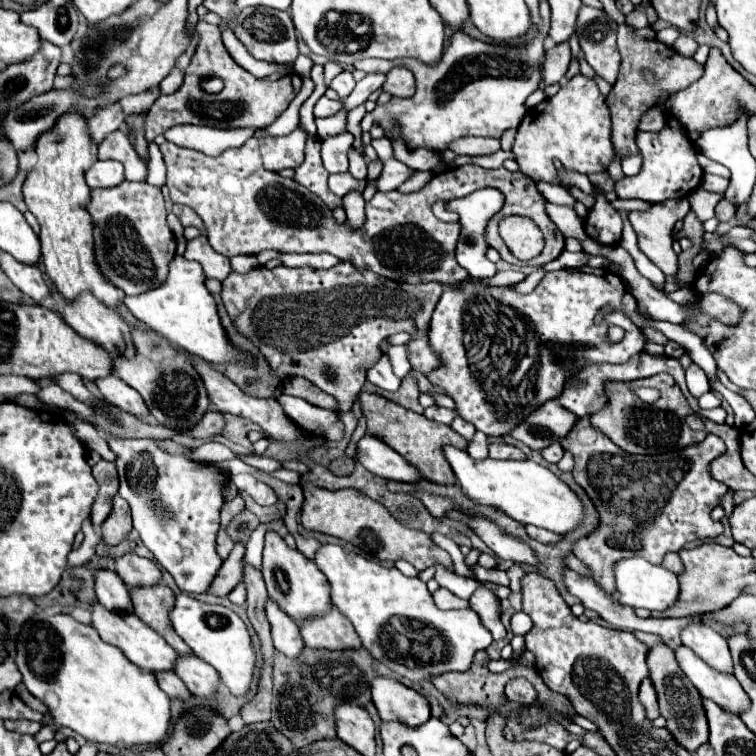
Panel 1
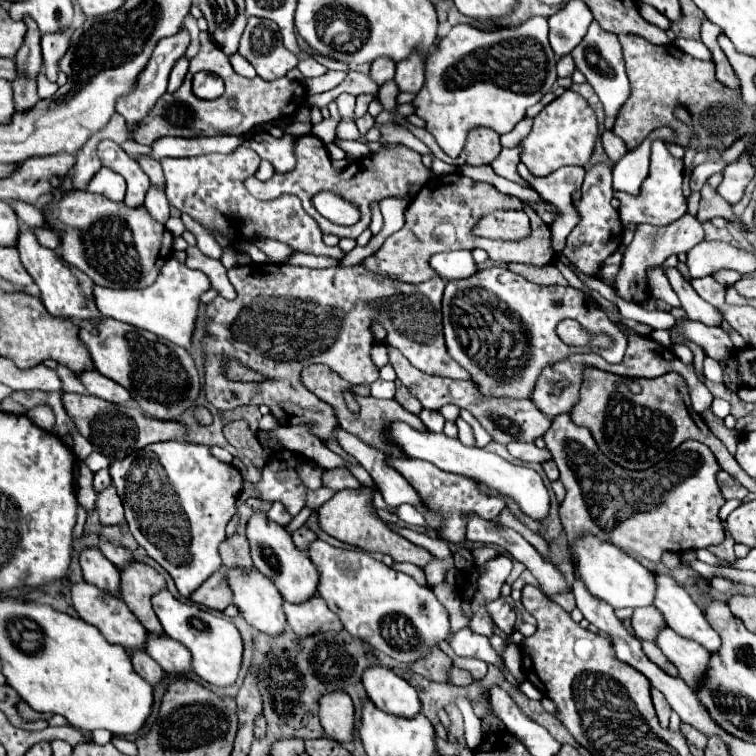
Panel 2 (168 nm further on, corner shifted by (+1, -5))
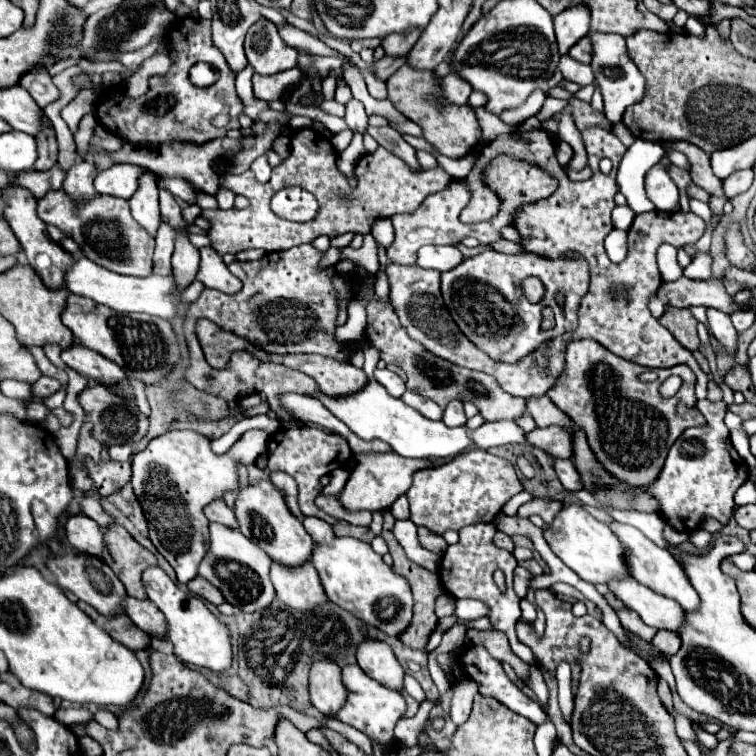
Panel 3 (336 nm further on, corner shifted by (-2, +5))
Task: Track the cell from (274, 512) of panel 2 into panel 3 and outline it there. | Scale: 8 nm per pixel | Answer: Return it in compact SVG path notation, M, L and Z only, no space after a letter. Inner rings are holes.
M284 472L270 474L270 480L272 480L272 484L284 494L284 500L286 500L288 510L290 510L298 520L304 520L304 514L302 514L300 508L298 508L298 488L296 488L294 480L292 480L288 474L284 474Z

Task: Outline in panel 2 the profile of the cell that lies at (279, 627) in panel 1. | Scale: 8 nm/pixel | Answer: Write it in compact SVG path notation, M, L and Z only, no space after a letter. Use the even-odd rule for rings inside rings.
M227 568L225 570L225 582L233 592L233 606L239 608L239 612L243 614L243 618L257 630L265 632L265 634L281 634L287 626L285 622L285 614L283 614L283 598L279 594L279 590L275 588L275 584L271 580L267 580L265 574L261 574L259 570L243 570L243 568Z

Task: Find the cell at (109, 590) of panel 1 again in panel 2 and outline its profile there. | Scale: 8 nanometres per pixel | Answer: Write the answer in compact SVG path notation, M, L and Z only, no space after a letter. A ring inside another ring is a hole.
M85 548L79 552L79 564L85 574L85 582L119 598L119 570L101 554L99 548Z

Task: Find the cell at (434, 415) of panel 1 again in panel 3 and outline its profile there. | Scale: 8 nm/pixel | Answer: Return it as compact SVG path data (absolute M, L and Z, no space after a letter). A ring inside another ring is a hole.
M410 390L404 392L402 400L404 400L408 406L416 408L422 416L426 416L426 418L430 418L430 420L442 420L442 408L440 408L438 404L434 404L432 400L428 400L428 398L420 396L420 394L414 394L414 392L410 392Z

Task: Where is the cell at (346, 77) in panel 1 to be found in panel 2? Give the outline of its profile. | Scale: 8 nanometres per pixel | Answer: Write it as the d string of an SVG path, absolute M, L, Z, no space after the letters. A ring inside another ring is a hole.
M341 94L337 100L341 120L355 120L355 96L351 94Z

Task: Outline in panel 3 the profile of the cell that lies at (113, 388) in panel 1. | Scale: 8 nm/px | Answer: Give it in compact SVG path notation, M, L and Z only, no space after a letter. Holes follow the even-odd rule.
M74 342L74 346L62 350L62 360L76 370L78 374L86 376L88 380L100 382L104 386L114 386L122 380L126 380L126 374L120 366L116 366L114 362L110 362L108 358L100 356L98 352L84 348L80 342Z

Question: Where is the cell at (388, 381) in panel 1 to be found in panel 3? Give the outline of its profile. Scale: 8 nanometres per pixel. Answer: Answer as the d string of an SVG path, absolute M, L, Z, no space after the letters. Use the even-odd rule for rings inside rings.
M376 370L376 372L374 372L374 378L376 378L392 396L396 396L396 398L400 398L400 396L404 394L404 390L406 390L404 380L402 380L398 374L394 374L392 370Z

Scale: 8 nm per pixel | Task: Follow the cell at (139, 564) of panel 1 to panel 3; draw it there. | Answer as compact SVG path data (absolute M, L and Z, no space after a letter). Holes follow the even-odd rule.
M84 498L82 500L82 510L84 510L84 514L88 516L88 518L92 518L94 522L98 522L98 526L102 528L102 530L106 530L110 524L112 524L112 518L102 510L102 506L100 506L100 502L96 500L96 498Z

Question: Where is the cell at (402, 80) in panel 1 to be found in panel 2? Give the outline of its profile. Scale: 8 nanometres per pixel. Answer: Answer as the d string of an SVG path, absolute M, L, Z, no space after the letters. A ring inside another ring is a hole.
M411 54L407 62L397 64L395 82L401 92L419 92L425 82L425 70L423 62L427 62L427 54Z

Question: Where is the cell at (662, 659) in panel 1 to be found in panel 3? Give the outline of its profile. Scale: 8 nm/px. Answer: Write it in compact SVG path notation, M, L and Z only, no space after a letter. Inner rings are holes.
M660 630L652 638L652 646L666 656L674 656L680 648L680 636L674 634L674 632L668 632L668 630Z

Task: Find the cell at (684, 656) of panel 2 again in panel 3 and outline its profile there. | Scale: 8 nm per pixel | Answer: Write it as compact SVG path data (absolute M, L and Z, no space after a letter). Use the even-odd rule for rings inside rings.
M626 578L608 586L616 594L616 598L620 598L630 610L638 612L648 626L654 626L658 630L670 630L674 634L682 632L686 612L678 608L674 600L658 596L650 588L638 584L634 578Z

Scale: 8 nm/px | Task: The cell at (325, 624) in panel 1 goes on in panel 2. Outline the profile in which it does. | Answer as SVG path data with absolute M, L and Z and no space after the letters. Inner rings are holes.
M313 594L307 602L301 604L291 604L291 602L283 602L283 610L287 616L287 624L289 628L299 636L309 636L315 632L327 632L327 630L343 630L341 620L337 618L337 614L333 614L327 604L323 602L323 598L319 598L319 594Z

